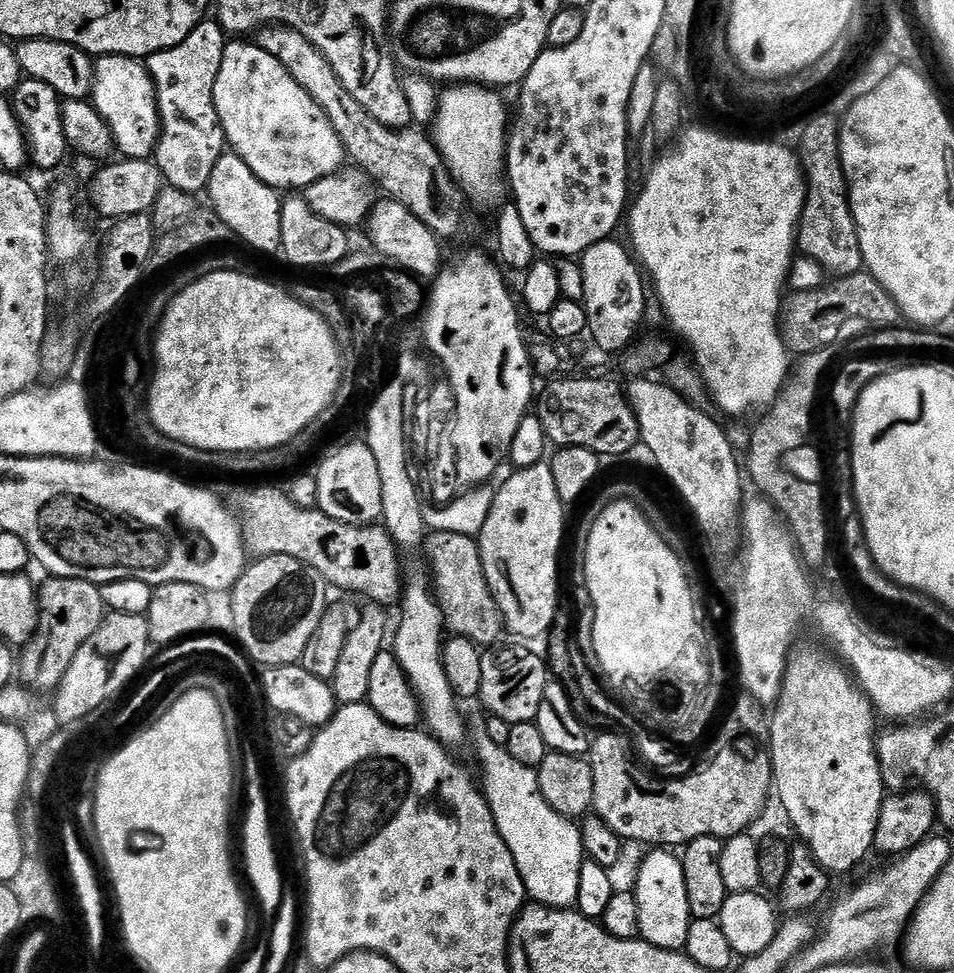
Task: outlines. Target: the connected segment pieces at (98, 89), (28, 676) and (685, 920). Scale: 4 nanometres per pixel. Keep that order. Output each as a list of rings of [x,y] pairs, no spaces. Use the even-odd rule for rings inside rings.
[[[97,56],[94,63],[96,69],[90,99],[106,126],[110,126],[115,151],[129,160],[149,159],[160,141],[160,111],[147,63],[135,56]]]
[[[48,578],[48,581],[38,588],[38,607],[40,618],[36,635],[23,645],[21,654],[18,656],[18,680],[23,687],[31,690],[33,693],[39,692],[51,693],[62,682],[66,670],[70,670],[70,662],[74,662],[74,654],[82,650],[82,646],[98,630],[98,626],[104,621],[106,609],[102,602],[100,585],[91,584],[85,580],[61,580],[59,578]]]
[[[652,850],[640,864],[640,873],[636,876],[636,901],[638,902],[638,922],[640,936],[659,948],[671,952],[683,949],[688,926],[693,918],[690,914],[690,902],[686,902],[686,878],[682,874],[682,862],[672,850]]]

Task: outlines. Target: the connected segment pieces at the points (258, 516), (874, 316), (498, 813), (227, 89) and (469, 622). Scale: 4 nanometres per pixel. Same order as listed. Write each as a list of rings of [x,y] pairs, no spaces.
[[[283,487],[256,488],[246,493],[240,500],[238,519],[249,557],[298,558],[298,562],[313,568],[333,589],[357,592],[365,596],[365,601],[381,606],[395,605],[402,595],[402,556],[383,527],[343,524],[320,511],[319,507],[303,508],[295,504]]]
[[[867,270],[833,279],[818,290],[789,295],[782,308],[784,342],[796,354],[817,352],[839,345],[839,340],[847,341],[851,336],[859,338],[894,328],[901,320],[894,298]]]
[[[469,715],[466,728],[484,771],[483,794],[494,814],[498,834],[502,834],[502,842],[506,842],[510,854],[514,854],[525,893],[535,903],[548,908],[571,909],[578,898],[578,874],[586,859],[581,829],[569,817],[554,811],[550,802],[542,798],[536,769],[522,766],[522,762],[510,758],[507,747],[486,734],[484,722],[483,715]]]
[[[225,43],[222,70],[218,70],[218,82],[214,82],[214,102],[227,147],[242,158],[262,182],[274,189],[303,190],[318,182],[318,178],[326,178],[345,167],[344,147],[338,134],[334,134],[334,126],[330,126],[330,118],[326,118],[322,106],[294,82],[278,58],[266,54],[266,50],[257,48],[255,43]]]
[[[432,532],[426,540],[428,564],[432,567],[430,584],[444,611],[444,622],[449,633],[472,640],[478,646],[497,643],[500,632],[505,631],[504,619],[492,597],[486,574],[482,570],[480,545],[466,534]]]

